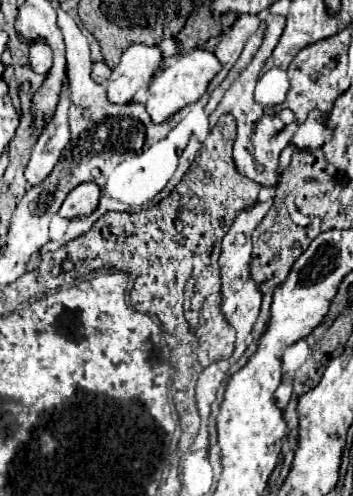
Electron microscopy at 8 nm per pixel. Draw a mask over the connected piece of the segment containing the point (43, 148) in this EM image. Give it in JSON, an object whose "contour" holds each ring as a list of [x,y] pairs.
{"contour":[[[64,79],[64,87],[60,91],[60,101],[56,105],[56,111],[52,119],[46,123],[46,127],[42,129],[36,145],[32,147],[30,161],[24,171],[24,177],[30,185],[42,183],[52,173],[52,169],[60,159],[60,153],[70,141],[68,105],[70,105],[70,87],[68,87],[68,79]]]}

